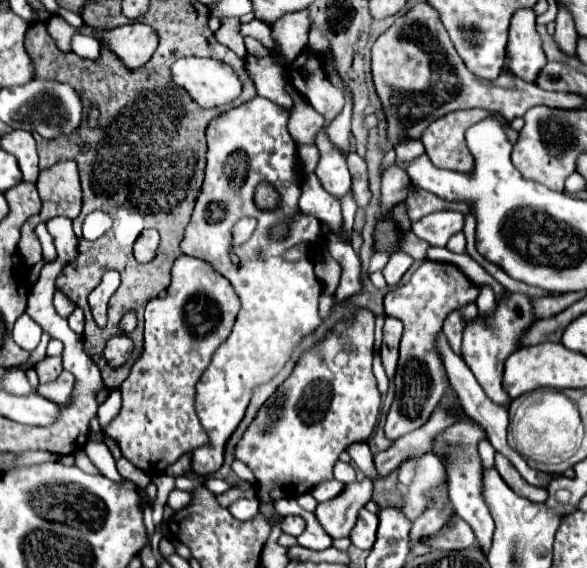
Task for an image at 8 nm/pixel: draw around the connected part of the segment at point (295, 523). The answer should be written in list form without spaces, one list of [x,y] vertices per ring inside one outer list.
[[[284,517],[282,519],[282,531],[298,537],[304,531],[304,519],[302,517]]]

